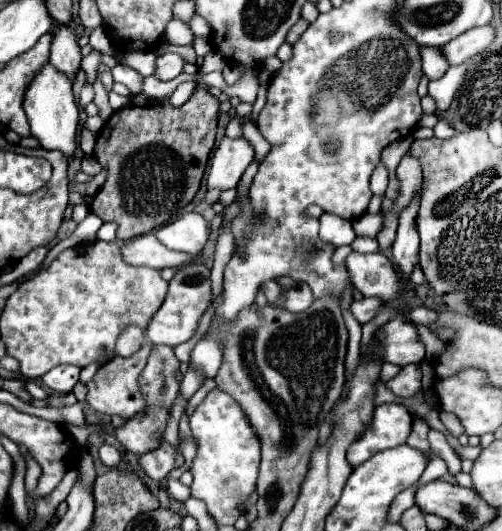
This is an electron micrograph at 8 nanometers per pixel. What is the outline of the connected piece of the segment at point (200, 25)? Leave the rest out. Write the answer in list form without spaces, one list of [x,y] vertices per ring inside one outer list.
[[[201,16],[193,18],[189,22],[189,28],[193,34],[199,34],[199,36],[211,36],[211,28],[209,28],[209,22],[207,20],[201,20]]]

